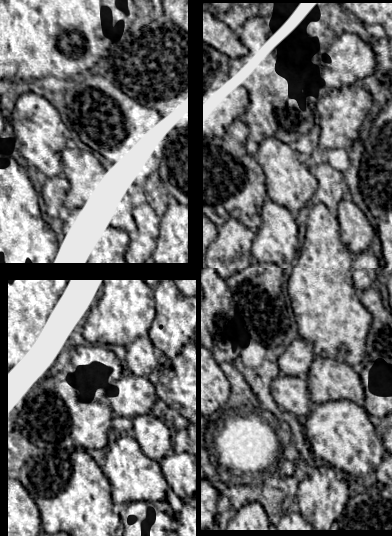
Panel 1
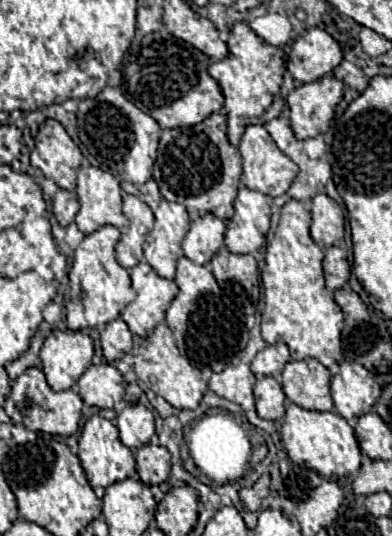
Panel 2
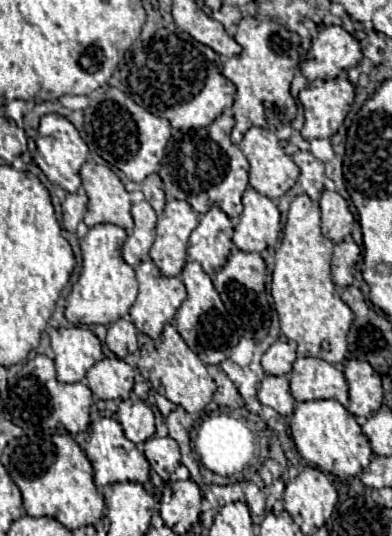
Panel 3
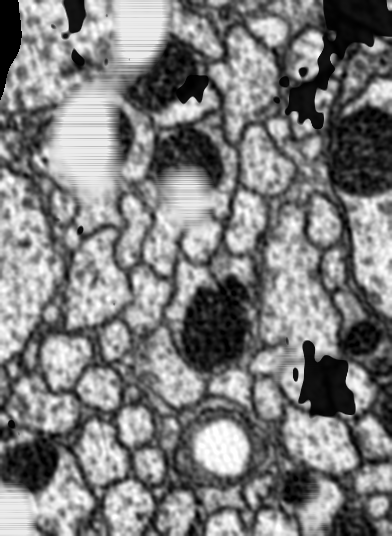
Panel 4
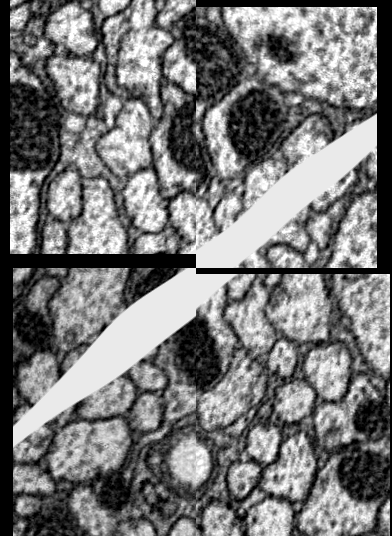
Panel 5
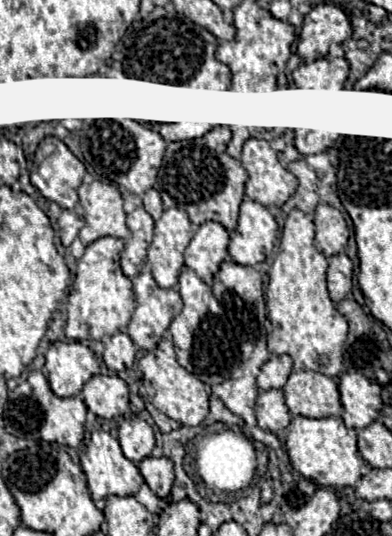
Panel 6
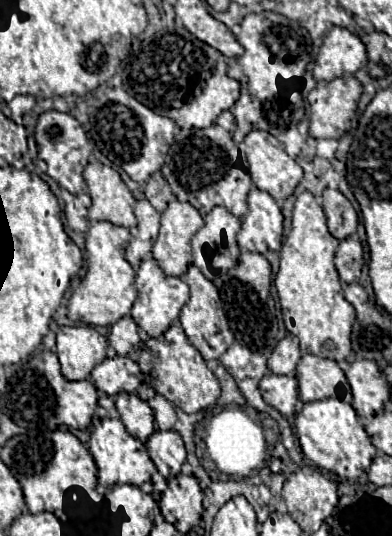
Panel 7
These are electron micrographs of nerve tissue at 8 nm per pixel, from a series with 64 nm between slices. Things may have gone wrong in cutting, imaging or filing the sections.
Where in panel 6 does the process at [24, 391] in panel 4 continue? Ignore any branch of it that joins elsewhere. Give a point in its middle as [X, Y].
[33, 410]

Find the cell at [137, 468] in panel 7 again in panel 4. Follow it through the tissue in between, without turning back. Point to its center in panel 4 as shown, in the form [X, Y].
[103, 460]

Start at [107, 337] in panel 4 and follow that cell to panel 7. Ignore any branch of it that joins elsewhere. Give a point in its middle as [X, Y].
[124, 338]

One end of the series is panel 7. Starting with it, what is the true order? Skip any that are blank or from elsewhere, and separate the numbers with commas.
7, 1, 3, 6, 5, 2, 4

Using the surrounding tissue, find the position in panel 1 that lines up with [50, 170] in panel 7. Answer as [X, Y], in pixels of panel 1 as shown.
[27, 153]

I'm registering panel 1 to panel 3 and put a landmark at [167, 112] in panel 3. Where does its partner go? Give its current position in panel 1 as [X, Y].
[155, 104]

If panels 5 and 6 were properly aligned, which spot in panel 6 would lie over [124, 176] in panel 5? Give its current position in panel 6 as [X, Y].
[271, 207]

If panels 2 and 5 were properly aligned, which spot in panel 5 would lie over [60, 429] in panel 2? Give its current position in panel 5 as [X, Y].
[335, 443]

